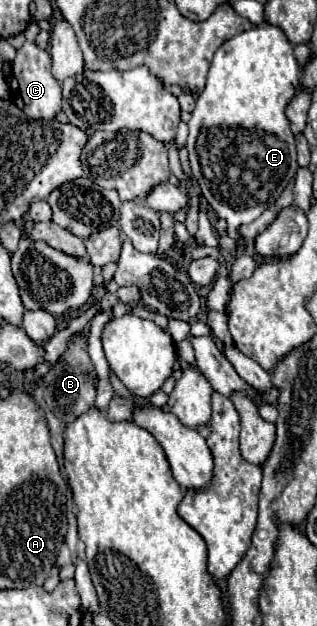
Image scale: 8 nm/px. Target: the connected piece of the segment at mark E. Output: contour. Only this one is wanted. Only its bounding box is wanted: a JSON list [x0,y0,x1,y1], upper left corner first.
[187,24,299,232]

